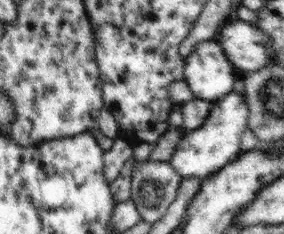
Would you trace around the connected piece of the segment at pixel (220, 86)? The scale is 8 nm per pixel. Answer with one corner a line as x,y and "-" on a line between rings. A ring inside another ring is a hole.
217,39
198,42
185,58
183,78
187,82
188,88
198,98
215,102
226,96
228,92
232,92
236,76
240,76
240,72
227,59
224,49

